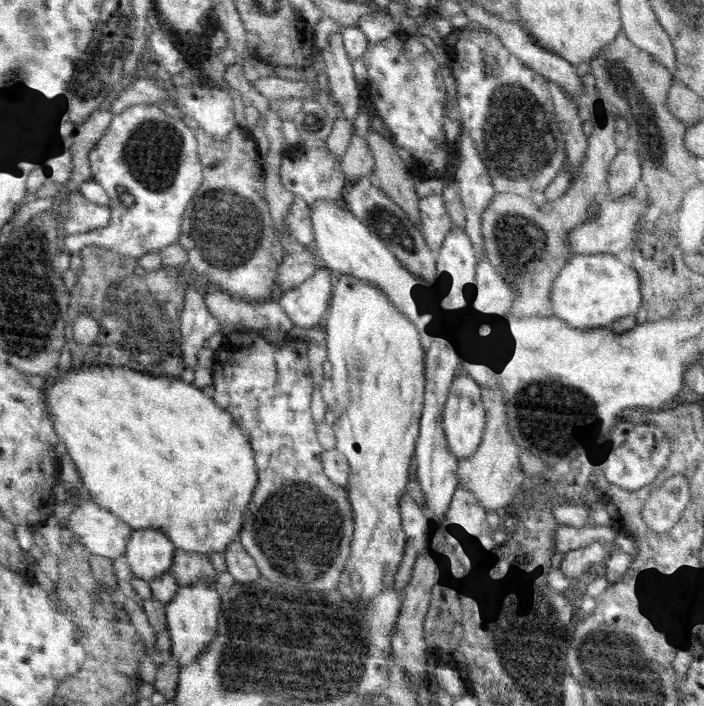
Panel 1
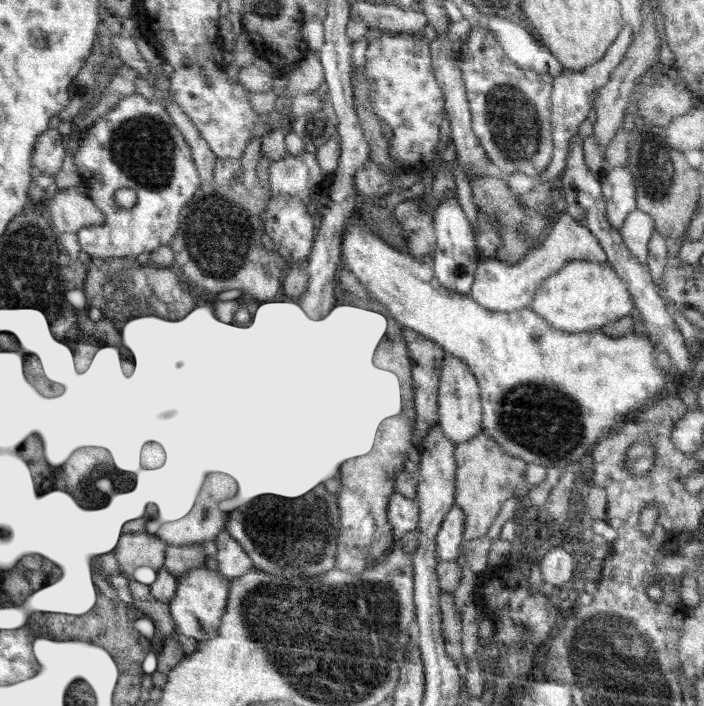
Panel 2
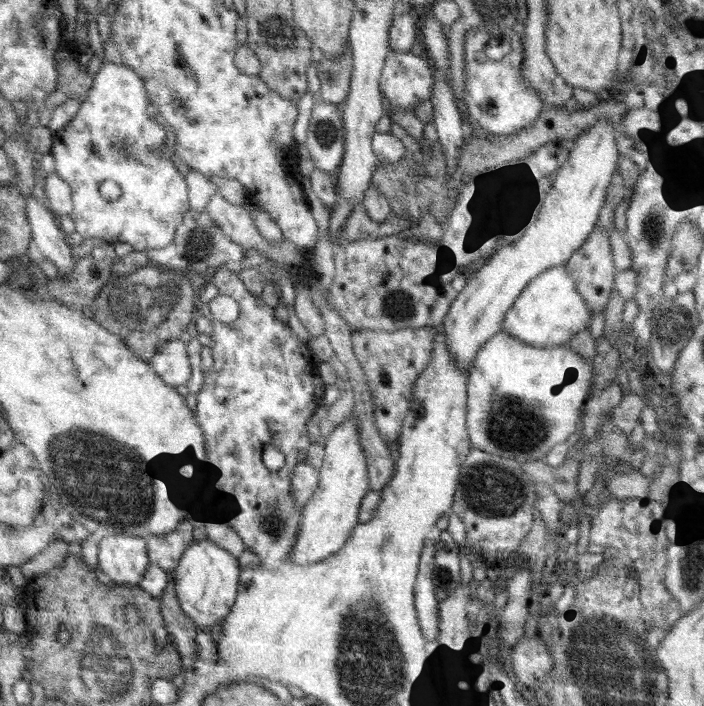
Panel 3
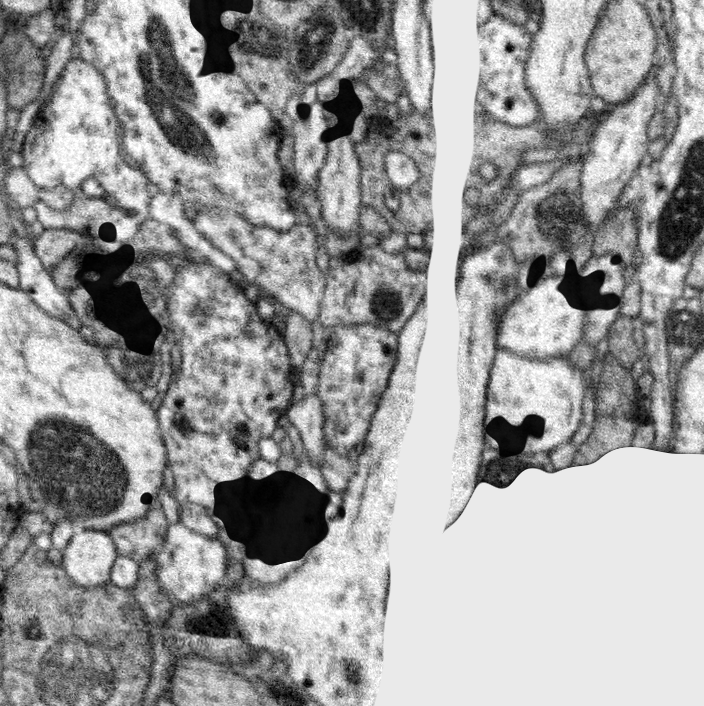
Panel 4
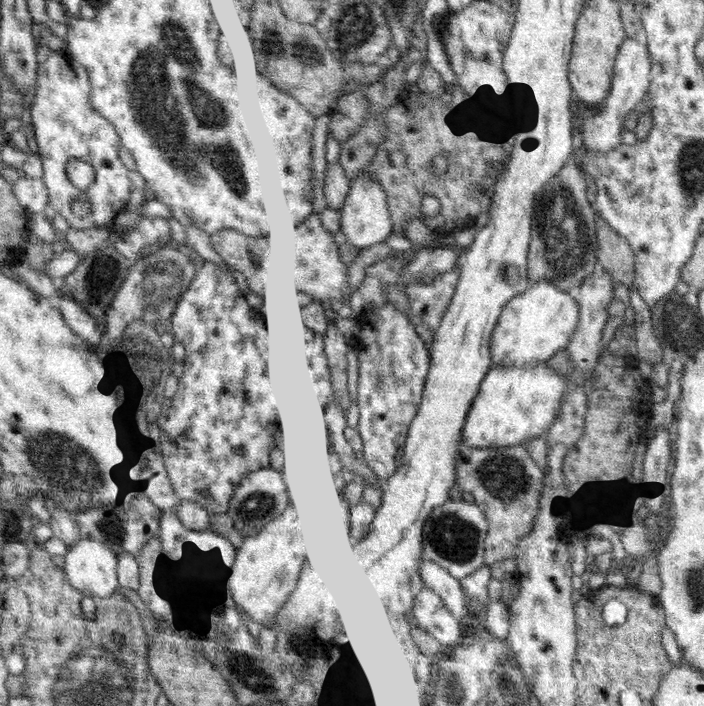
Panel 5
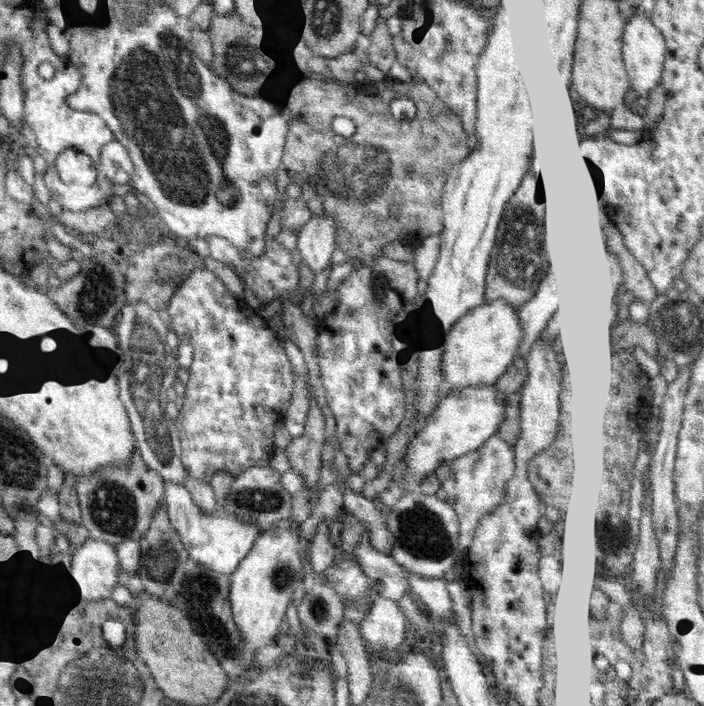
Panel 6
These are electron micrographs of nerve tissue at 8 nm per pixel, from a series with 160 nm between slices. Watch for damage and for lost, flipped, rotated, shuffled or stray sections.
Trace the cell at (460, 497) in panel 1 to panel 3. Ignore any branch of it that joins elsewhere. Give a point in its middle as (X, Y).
(427, 602)

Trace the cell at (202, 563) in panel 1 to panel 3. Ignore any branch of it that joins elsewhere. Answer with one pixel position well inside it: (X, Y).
(166, 551)

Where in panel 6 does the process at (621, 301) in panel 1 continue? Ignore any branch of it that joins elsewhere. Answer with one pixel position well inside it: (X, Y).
(480, 349)

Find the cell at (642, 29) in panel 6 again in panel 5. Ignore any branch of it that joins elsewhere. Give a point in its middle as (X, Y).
(601, 133)

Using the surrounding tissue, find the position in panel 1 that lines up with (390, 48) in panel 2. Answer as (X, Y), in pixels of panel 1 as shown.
(390, 48)

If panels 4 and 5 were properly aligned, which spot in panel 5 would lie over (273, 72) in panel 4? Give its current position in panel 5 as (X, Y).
(306, 72)

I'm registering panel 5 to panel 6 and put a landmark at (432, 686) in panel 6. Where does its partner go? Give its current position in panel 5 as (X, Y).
(467, 680)

